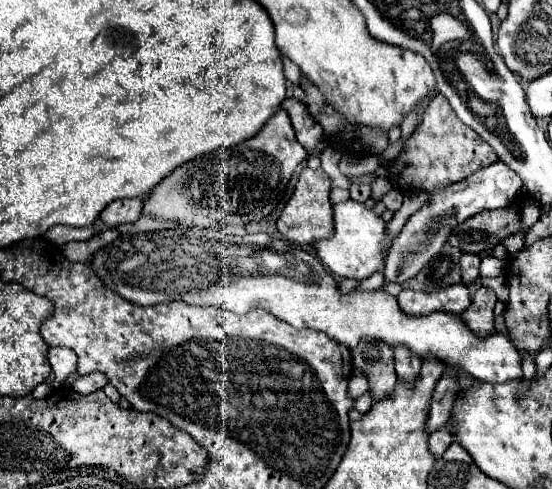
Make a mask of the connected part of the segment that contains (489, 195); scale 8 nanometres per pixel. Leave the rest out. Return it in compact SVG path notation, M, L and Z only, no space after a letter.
M497 159L489 167L483 167L477 173L433 193L423 203L423 207L409 217L409 221L393 241L393 247L387 253L387 261L385 261L385 279L393 275L395 279L393 283L405 283L413 275L417 275L423 269L423 265L427 265L429 259L437 255L439 249L445 245L447 235L451 233L451 227L455 227L457 223L463 223L463 219L479 211L507 207L515 199L521 187L523 187L523 179L511 167L507 167L503 161Z

